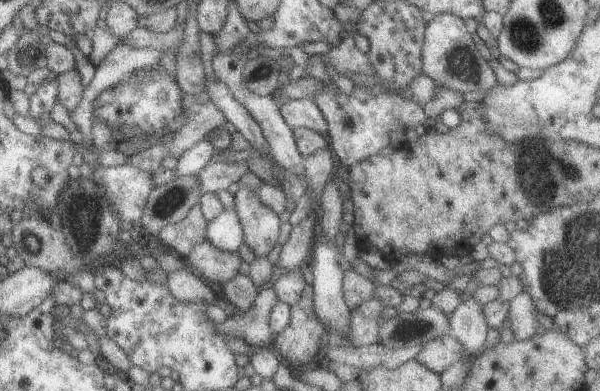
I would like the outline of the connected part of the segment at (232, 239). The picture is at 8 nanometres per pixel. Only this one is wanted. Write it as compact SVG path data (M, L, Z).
M223 210L206 221L204 238L216 249L232 253L238 250L243 243L242 228L238 221L238 216L234 210Z

